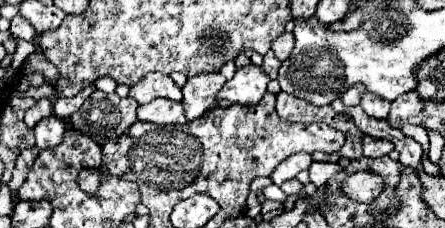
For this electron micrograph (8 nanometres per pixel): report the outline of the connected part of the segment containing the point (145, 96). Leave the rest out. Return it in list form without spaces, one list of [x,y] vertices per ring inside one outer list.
[[[146,74],[144,80],[140,80],[138,84],[134,84],[130,88],[130,96],[136,98],[138,104],[146,104],[146,102],[150,102],[158,96],[170,98],[170,100],[176,100],[176,102],[182,100],[180,88],[166,74]]]

